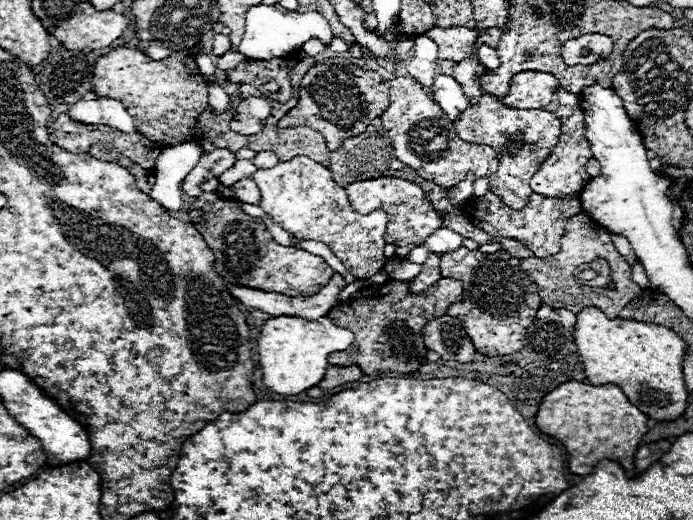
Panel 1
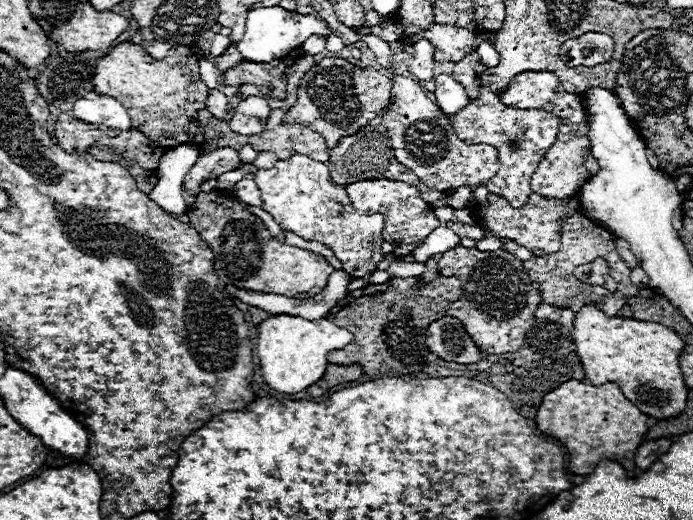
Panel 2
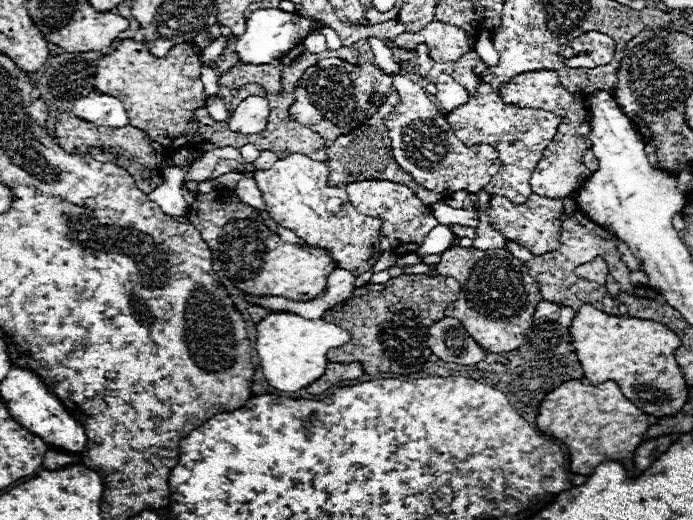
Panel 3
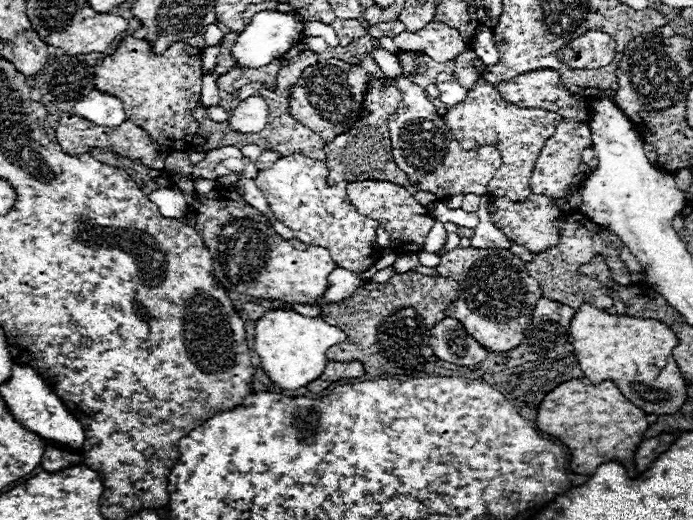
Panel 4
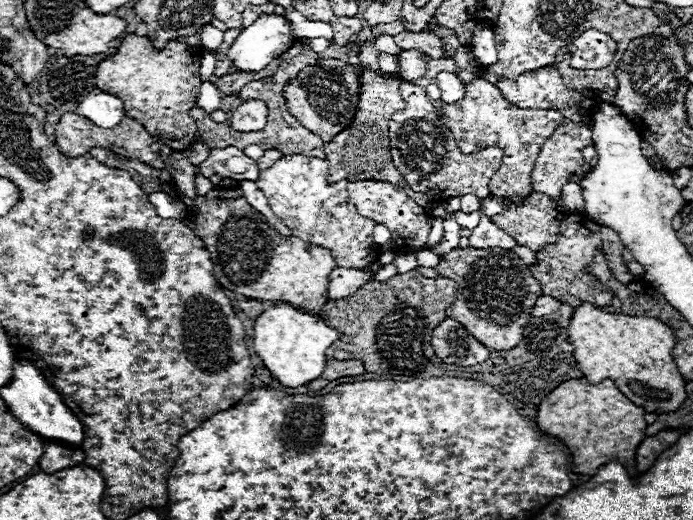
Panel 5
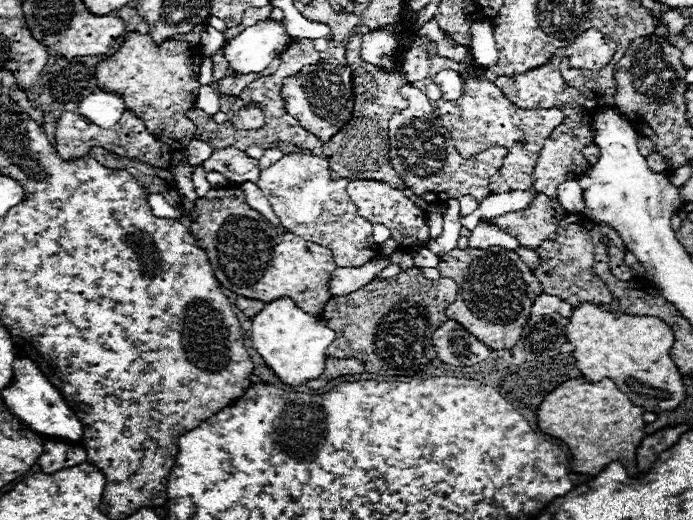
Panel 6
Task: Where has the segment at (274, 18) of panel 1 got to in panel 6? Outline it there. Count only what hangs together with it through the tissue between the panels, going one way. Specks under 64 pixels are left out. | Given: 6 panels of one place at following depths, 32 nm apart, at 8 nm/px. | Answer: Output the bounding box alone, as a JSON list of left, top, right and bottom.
[224,20,292,74]

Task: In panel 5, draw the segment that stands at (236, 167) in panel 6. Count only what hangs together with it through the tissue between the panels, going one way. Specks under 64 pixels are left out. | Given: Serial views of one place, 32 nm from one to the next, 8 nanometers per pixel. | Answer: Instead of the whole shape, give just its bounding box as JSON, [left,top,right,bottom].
[196,146,260,182]

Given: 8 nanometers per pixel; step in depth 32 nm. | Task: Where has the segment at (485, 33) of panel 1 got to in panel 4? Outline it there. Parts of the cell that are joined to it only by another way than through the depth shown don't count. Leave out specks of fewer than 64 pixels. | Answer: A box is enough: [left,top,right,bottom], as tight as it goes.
[394,22,470,62]

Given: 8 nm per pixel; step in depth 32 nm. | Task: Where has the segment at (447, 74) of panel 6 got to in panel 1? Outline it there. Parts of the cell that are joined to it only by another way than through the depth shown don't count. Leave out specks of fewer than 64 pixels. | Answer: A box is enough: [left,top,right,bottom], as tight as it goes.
[432,74,468,120]

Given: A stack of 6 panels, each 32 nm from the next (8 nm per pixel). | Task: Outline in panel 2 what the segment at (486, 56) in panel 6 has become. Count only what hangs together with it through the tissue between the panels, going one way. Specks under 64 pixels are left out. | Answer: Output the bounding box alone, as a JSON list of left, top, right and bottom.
[478,42,498,68]

